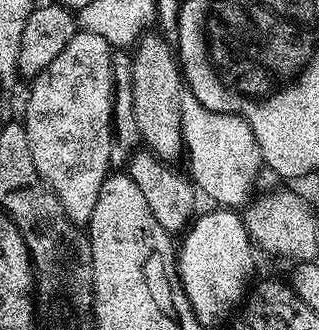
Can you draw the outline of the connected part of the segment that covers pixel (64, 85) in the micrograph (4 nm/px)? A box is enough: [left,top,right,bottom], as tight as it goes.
[22,31,114,226]

